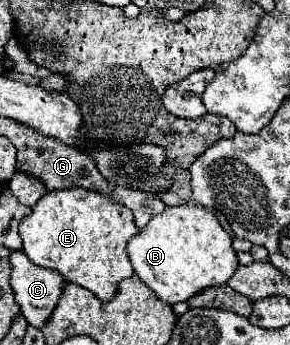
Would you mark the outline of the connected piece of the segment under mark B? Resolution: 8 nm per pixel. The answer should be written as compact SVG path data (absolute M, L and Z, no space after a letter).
M195 204L167 206L129 240L127 252L135 274L167 304L187 302L209 286L227 284L239 266L231 236L221 228L215 214Z

